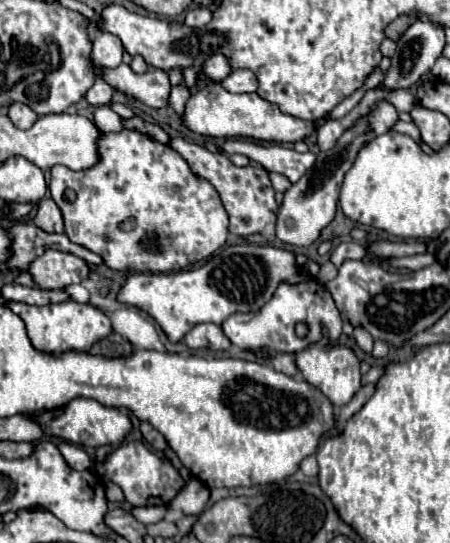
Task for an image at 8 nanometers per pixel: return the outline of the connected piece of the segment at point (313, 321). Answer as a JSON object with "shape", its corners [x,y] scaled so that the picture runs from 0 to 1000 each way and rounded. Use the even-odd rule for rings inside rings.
{"shape":[[[687,512],[678,519],[656,519],[656,523],[624,519],[598,556],[589,556],[567,575],[549,575],[549,578],[522,575],[491,597],[491,608],[513,626],[513,634],[522,634],[540,645],[598,641],[598,645],[660,652],[660,645],[678,645],[678,637],[687,637],[687,630],[700,630],[704,622],[713,622],[713,600],[727,600],[740,630],[753,626],[758,578],[744,564],[744,552],[740,552],[736,538],[713,519],[704,519],[700,512]],[[664,593],[682,597],[682,604],[687,604],[682,619],[673,619],[673,622],[664,622],[656,615],[656,597],[664,597]]]}

